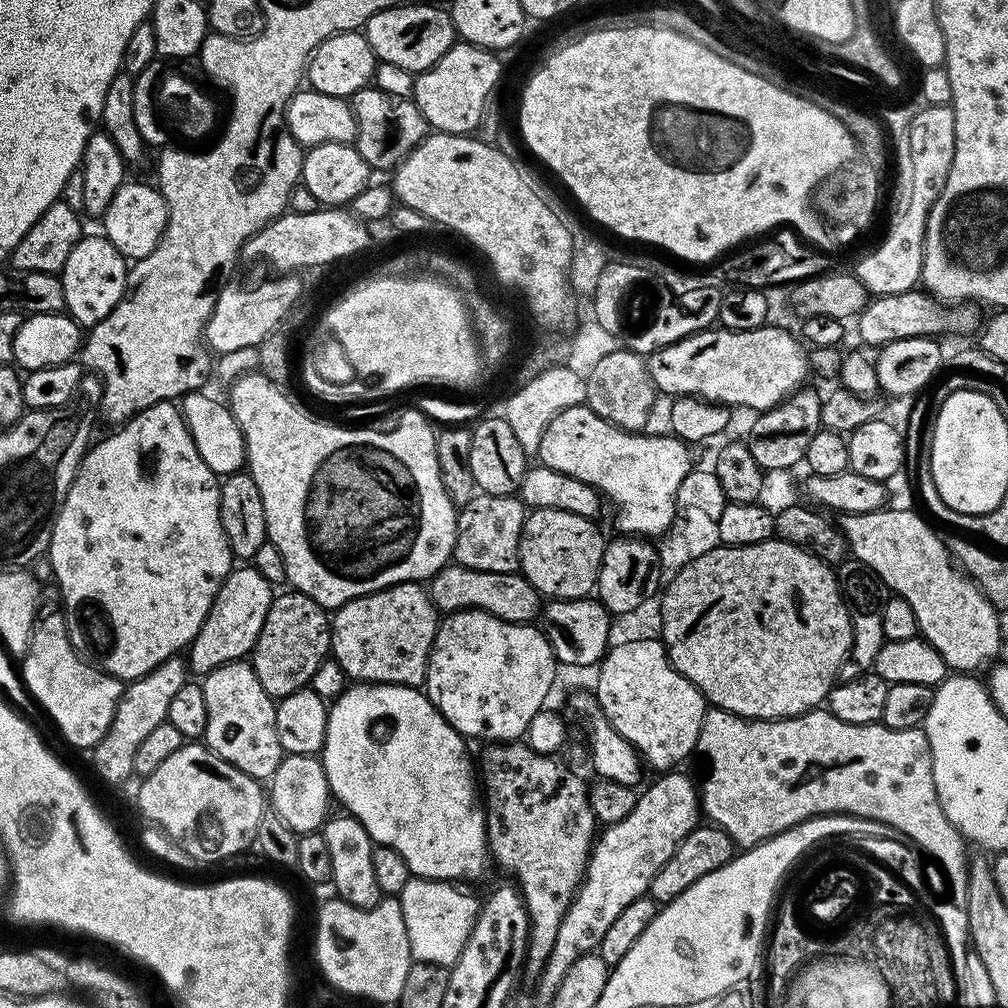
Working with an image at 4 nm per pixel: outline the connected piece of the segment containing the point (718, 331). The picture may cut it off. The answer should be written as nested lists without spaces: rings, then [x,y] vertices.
[[[713,326],[705,332],[696,332],[656,352],[649,352],[646,357],[648,373],[657,393],[664,395],[665,392],[668,398],[698,396],[714,404],[725,406],[737,404],[740,408],[753,408],[753,413],[756,414],[768,412],[787,400],[792,393],[799,392],[807,381],[804,379],[810,376],[809,353],[805,345],[795,335],[793,336],[784,328],[771,328],[771,326],[737,332],[723,326]]]

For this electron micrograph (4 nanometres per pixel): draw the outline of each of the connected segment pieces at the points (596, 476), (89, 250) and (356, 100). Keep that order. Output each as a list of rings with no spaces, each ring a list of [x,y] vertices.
[[[583,403],[562,409],[549,422],[541,436],[538,460],[550,470],[588,483],[605,501],[613,500],[617,504],[617,533],[660,538],[676,517],[675,495],[682,480],[694,468],[694,462],[685,441],[671,434],[648,435],[622,430],[606,422],[606,418],[598,418],[598,414]]]
[[[85,234],[80,237],[78,246],[70,250],[64,271],[59,273],[62,286],[66,290],[64,303],[67,315],[81,326],[91,326],[102,322],[118,306],[128,281],[129,261],[118,251],[107,236]]]
[[[369,86],[352,95],[350,103],[356,119],[354,147],[362,158],[366,158],[369,169],[395,170],[429,135],[430,129],[426,118],[422,118],[422,110],[418,110],[415,100],[409,97],[386,94],[381,88]]]

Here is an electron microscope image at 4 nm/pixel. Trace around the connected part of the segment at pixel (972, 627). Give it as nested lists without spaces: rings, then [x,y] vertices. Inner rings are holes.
[[[885,506],[870,514],[841,515],[838,527],[848,542],[849,553],[870,570],[874,570],[889,593],[906,598],[906,602],[914,606],[914,618],[918,618],[920,627],[919,635],[930,646],[934,646],[938,654],[942,654],[949,669],[960,674],[976,674],[979,673],[979,668],[987,669],[997,659],[995,656],[1000,652],[1001,613],[992,607],[980,587],[968,579],[963,571],[958,570],[947,543],[943,539],[940,541],[939,534],[918,513],[911,512],[908,508]]]

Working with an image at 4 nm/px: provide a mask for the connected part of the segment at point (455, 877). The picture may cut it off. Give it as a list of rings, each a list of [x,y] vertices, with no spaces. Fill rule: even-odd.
[[[353,683],[331,701],[326,722],[326,738],[322,759],[326,770],[326,782],[329,793],[341,804],[343,811],[353,816],[370,834],[376,844],[390,846],[406,858],[406,866],[412,871],[413,877],[422,879],[461,882],[460,880],[476,880],[484,872],[484,867],[490,864],[488,851],[488,826],[486,813],[482,807],[481,797],[478,795],[478,776],[474,771],[474,760],[468,757],[465,737],[454,731],[442,718],[442,714],[428,701],[427,695],[420,688],[408,688],[404,684],[365,684]]]

